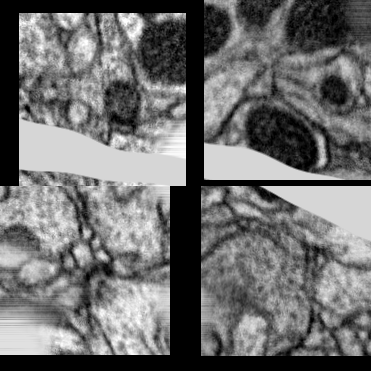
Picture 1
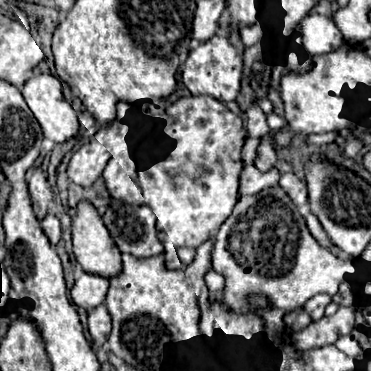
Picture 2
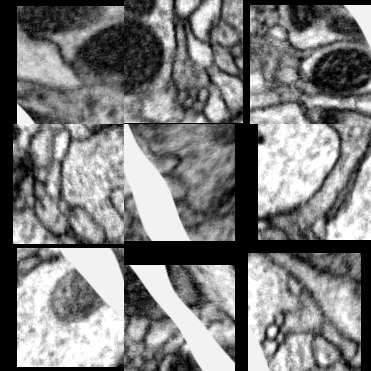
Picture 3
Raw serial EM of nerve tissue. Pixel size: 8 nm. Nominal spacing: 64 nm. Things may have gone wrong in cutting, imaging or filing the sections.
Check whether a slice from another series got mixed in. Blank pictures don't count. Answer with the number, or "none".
2

